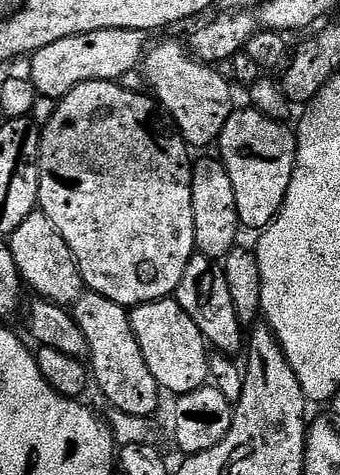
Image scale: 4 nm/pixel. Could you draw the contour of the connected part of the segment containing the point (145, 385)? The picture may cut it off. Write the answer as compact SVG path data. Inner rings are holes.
M84 292L75 300L72 313L80 332L84 332L93 381L94 378L98 381L98 390L111 402L110 406L128 416L154 416L158 410L160 387L144 360L144 352L140 352L127 307L99 294Z

